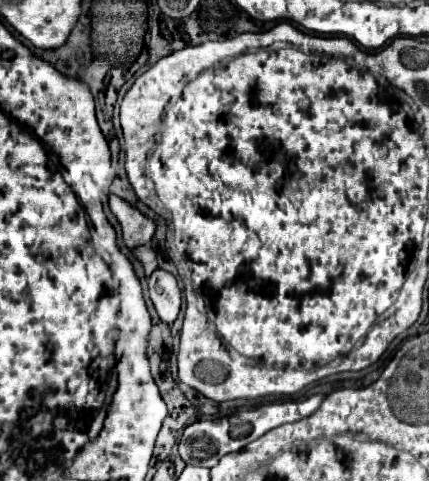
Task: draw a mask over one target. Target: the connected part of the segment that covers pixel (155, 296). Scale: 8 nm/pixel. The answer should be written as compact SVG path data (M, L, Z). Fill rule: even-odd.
M156 269L148 277L148 287L150 287L150 299L154 303L160 321L172 325L180 311L180 289L176 277L164 269Z

